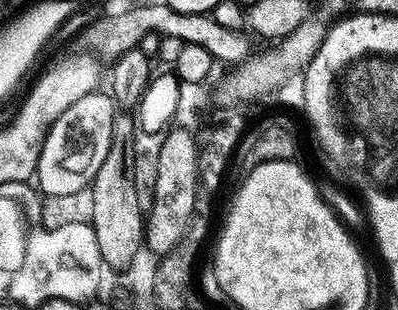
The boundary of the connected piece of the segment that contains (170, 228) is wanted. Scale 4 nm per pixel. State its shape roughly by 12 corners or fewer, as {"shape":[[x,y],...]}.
{"shape":[[164,133],[143,244],[160,258],[198,207],[197,141]]}

